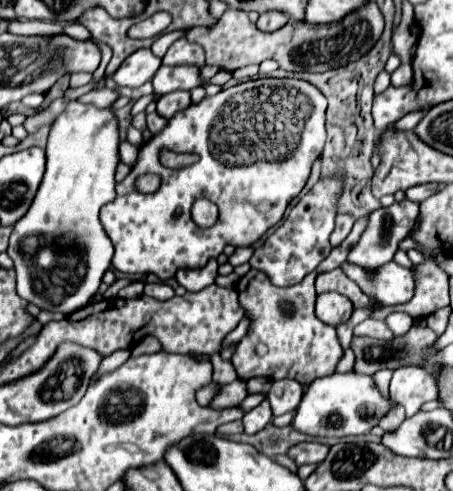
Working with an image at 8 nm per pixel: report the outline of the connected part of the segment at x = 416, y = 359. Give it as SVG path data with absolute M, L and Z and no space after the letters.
M413 324L413 328L403 334L403 336L397 336L395 340L391 342L383 342L383 340L375 340L375 338L367 338L367 336L355 336L353 340L353 352L355 352L355 372L361 372L361 374L375 374L377 370L383 370L383 368L389 368L389 370L397 370L401 366L417 366L417 368L423 368L427 372L431 372L431 368L427 366L427 358L433 354L433 352L425 352L425 348L429 344L433 344L437 340L437 334L429 328L429 326L419 326L419 324Z

